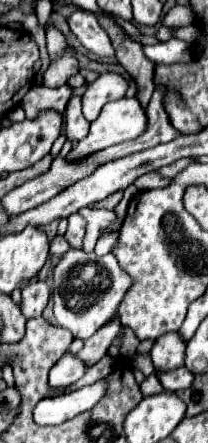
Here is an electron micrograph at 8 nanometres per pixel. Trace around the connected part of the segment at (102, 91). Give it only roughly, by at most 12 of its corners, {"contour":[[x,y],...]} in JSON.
{"contour":[[97,75],[83,95],[83,115],[95,121],[105,103],[123,99],[129,81]]}

